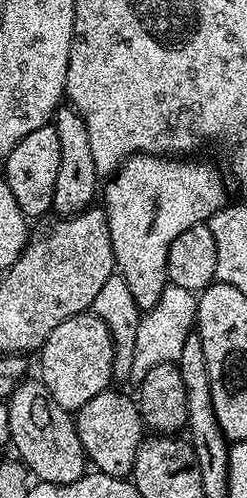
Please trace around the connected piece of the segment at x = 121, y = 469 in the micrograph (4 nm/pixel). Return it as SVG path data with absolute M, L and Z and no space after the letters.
M109 387L101 395L93 395L74 414L77 435L81 439L88 462L98 472L124 479L130 478L135 471L135 460L139 445L145 439L145 424L134 396L118 393L118 388Z

